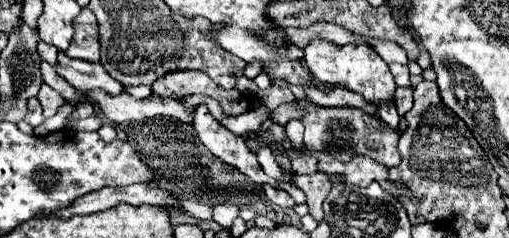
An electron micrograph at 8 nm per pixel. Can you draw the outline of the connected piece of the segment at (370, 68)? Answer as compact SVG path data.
M311 40L305 48L305 62L311 70L311 74L321 82L321 84L331 84L331 86L343 86L347 90L353 90L369 102L379 102L379 100L391 100L395 94L395 82L389 72L389 66L383 62L383 58L367 44L347 44L347 46L337 46L329 40Z

